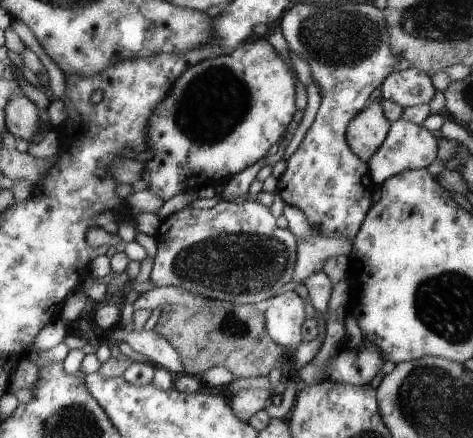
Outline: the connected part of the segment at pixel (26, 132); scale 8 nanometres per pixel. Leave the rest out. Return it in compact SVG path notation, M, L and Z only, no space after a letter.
M18 93L9 97L6 108L7 130L16 139L31 142L39 132L39 108L28 97Z

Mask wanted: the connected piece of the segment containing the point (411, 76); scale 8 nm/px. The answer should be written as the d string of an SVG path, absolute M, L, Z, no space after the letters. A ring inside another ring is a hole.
M416 67L392 71L381 89L385 100L392 100L404 109L429 103L437 91L431 76Z

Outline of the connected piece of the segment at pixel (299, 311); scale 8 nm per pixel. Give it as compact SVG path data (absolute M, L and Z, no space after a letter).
M285 291L272 299L265 313L270 336L286 348L294 350L301 343L301 326L306 320L306 299L302 291Z

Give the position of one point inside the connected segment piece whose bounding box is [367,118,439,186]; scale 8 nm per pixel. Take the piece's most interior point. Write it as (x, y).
(408, 146)

